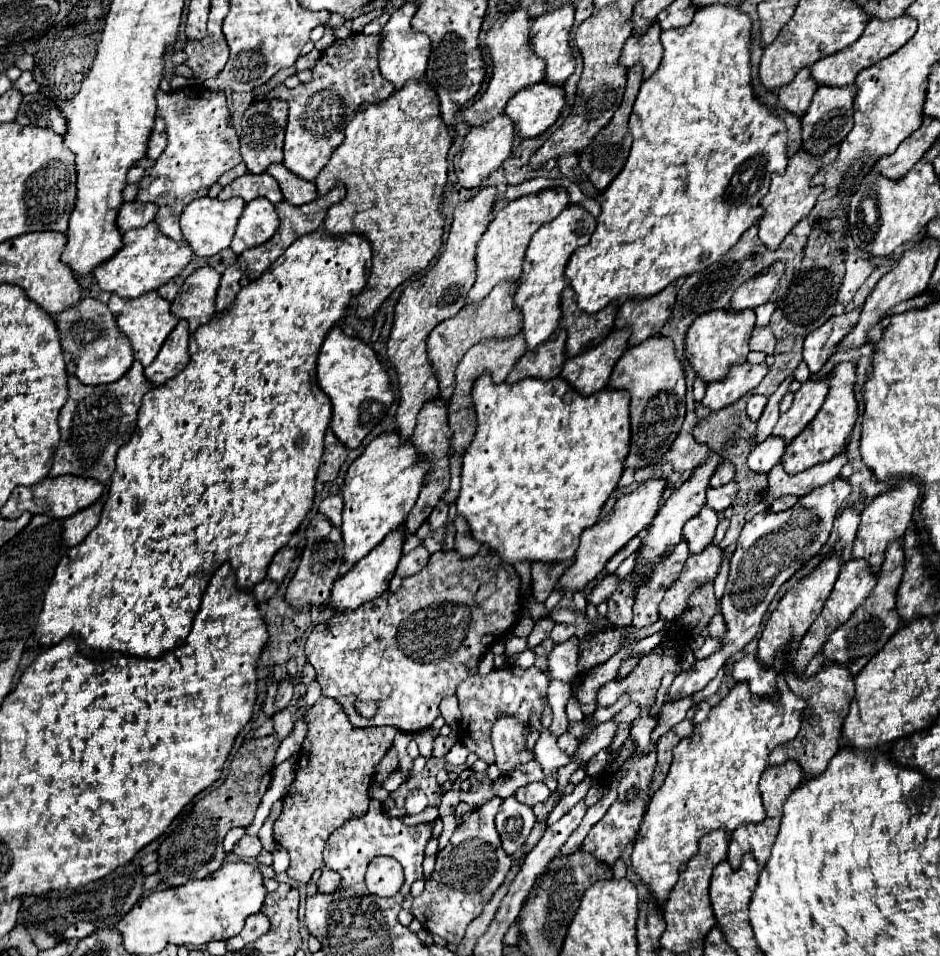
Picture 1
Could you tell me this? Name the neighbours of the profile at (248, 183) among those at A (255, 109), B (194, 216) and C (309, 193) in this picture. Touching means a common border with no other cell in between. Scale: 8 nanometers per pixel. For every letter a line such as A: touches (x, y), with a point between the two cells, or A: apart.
A: touches (255, 173)
B: touches (232, 197)
C: touches (275, 181)

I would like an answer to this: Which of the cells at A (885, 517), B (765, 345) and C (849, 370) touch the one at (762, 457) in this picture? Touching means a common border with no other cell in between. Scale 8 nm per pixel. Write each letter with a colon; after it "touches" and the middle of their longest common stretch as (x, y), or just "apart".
A: apart
B: apart
C: touches (783, 453)

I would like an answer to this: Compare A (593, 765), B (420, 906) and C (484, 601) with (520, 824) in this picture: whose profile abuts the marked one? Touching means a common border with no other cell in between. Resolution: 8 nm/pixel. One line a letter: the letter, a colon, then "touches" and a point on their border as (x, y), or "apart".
A: apart
B: touches (504, 849)
C: apart

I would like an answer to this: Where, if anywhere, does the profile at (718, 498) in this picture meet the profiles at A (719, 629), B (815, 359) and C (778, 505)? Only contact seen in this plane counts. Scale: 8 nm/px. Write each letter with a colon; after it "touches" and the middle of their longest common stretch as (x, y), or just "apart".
A: apart
B: apart
C: apart

